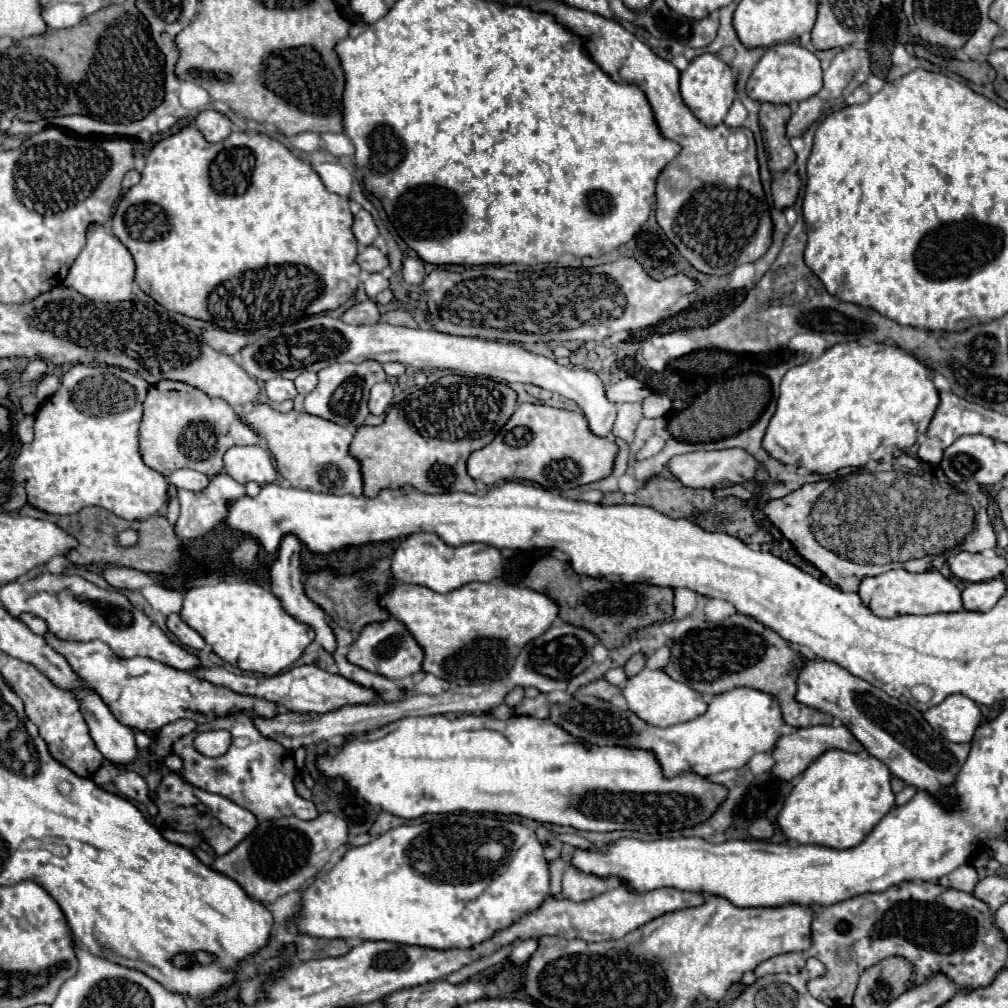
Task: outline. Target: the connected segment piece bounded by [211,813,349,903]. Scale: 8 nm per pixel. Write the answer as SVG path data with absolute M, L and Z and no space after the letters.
M323 813L313 821L281 817L259 823L257 831L235 847L237 851L233 849L217 857L211 869L237 881L251 899L259 903L273 903L277 897L297 891L311 881L329 863L329 853L345 845L347 835L347 823L333 813Z

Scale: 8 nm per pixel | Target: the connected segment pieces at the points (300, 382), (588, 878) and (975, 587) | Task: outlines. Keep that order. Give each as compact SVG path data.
M301 373L301 375L295 379L295 387L297 387L297 391L299 391L301 395L311 393L311 391L317 387L317 383L319 383L319 379L317 379L315 373Z
M569 865L563 875L561 897L569 901L587 901L605 893L607 887L609 879L597 879L595 875L581 875L581 871Z
M991 579L983 583L969 583L961 591L965 611L989 611L1005 595L1005 583L1001 579Z

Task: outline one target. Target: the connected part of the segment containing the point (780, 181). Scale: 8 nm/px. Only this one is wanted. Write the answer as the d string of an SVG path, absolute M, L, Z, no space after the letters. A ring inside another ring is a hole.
M785 171L785 173L777 173L773 175L773 185L771 185L771 191L773 191L773 203L777 209L787 209L787 207L793 207L793 203L797 201L797 193L799 193L799 177L791 171Z

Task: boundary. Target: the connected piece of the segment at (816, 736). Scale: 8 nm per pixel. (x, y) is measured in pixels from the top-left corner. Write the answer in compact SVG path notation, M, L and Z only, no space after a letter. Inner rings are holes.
M817 725L817 727L805 727L805 729L795 729L791 735L781 737L775 743L773 749L773 759L775 765L771 767L771 777L779 779L779 781L791 781L797 775L801 775L805 771L805 767L815 761L821 753L829 751L829 749L841 749L841 751L849 751L849 753L865 753L863 745L849 733L847 727L839 725L839 727L831 727L831 725Z

